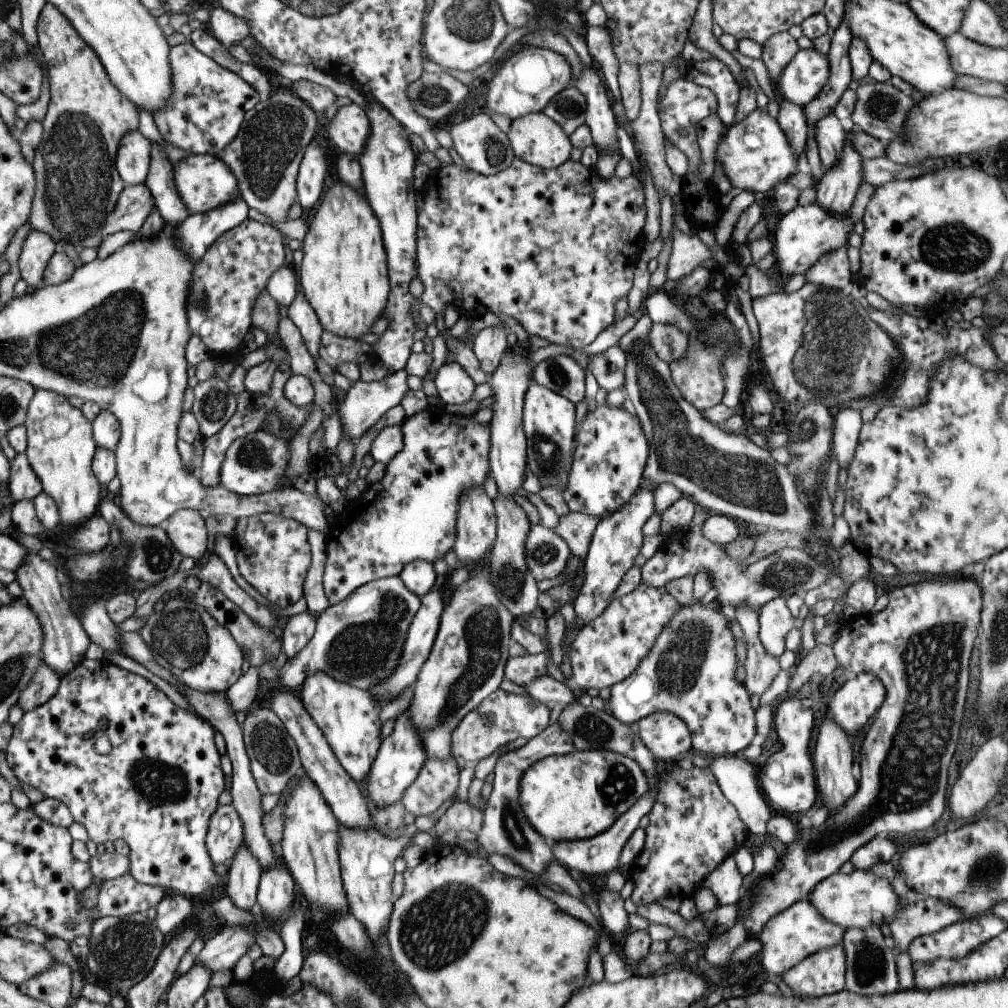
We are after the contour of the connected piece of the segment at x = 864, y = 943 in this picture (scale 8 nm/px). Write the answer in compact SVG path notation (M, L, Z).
M869 926L865 930L845 929L840 946L844 949L844 989L848 992L869 996L869 994L891 994L895 990L900 990L894 952L877 926Z

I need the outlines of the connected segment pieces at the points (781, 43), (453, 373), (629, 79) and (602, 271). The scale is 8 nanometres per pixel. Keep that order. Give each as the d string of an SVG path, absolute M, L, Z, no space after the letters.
M787 31L772 34L762 45L761 62L764 64L771 83L775 84L781 70L799 50L796 40Z
M455 361L445 362L436 370L433 384L437 396L445 404L466 404L475 385L465 370Z
M619 61L618 63L618 89L620 100L622 102L625 116L628 122L637 119L640 109L640 80L638 75L638 66Z
M515 157L505 170L489 176L471 170L465 172L454 164L440 166L440 168L430 171L422 192L423 206L421 206L421 211L416 214L416 274L423 284L423 294L419 298L435 314L438 312L443 314L447 304L453 305L459 316L469 320L481 316L483 313L502 312L515 318L528 336L539 336L547 342L571 346L573 349L585 348L604 328L613 324L613 304L615 304L615 300L623 298L629 292L639 252L646 244L643 230L646 217L643 185L635 174L630 174L623 180L618 180L613 176L605 181L601 180L593 167L583 166L579 161L567 159L558 167L539 169Z

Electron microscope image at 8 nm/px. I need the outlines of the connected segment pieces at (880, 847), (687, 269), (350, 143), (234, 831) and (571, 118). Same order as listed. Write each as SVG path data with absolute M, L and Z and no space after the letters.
M878 835L857 848L849 862L855 869L868 871L873 864L888 863L896 851L895 844L888 840L887 835Z
M672 228L672 250L667 265L667 283L686 277L697 265L712 258L711 250L701 242L697 235L689 236Z
M352 102L336 109L326 130L338 150L357 157L369 134L369 121L365 111Z
M217 805L209 817L204 838L207 854L213 864L230 861L236 848L243 843L242 824L233 805Z
M567 86L541 110L547 118L564 130L565 135L570 135L578 126L584 124L586 117L585 97L573 86Z

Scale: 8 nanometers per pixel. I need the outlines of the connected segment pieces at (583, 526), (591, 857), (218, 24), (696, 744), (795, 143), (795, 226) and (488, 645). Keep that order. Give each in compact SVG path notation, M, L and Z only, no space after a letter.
M571 512L558 517L557 525L551 529L567 544L571 554L582 562L584 559L593 529L599 522L599 516L587 516L581 512Z
M650 784L648 791L641 797L628 811L625 811L616 821L602 833L588 839L566 840L554 842L551 846L551 854L553 858L567 870L577 870L581 874L587 876L601 876L611 872L613 868L617 868L618 858L627 839L631 833L637 828L637 823L641 820L641 816L645 816L650 811L652 802L656 797L656 786Z
M221 7L210 12L210 20L207 23L211 32L213 32L213 37L224 47L229 47L233 42L239 42L246 36L250 36L247 21Z
M701 598L693 599L689 605L681 605L666 622L666 625L660 630L657 635L653 646L647 651L647 654L641 659L639 666L631 673L627 678L616 682L613 686L610 686L610 697L605 702L605 709L609 714L613 715L618 722L623 724L636 723L639 719L644 716L650 715L651 713L664 712L671 713L680 718L689 730L690 734L690 745L692 746L691 752L695 752L699 755L719 757L723 754L735 754L740 750L744 750L751 742L753 736L755 736L755 722L754 722L754 711L750 706L750 696L747 696L745 688L742 682L737 682L735 678L735 642L734 637L729 631L729 620L719 612L721 609L715 599L708 604L703 605L700 601Z
M782 99L777 109L776 122L779 124L779 128L783 130L785 138L789 140L791 150L797 156L805 153L807 122L805 122L803 106L797 106L795 102Z
M815 202L806 206L794 207L791 212L783 214L775 229L770 233L772 251L779 272L790 277L793 274L803 274L817 260L820 260L823 254L846 246L847 236L853 231L853 224L849 228L849 223L848 215L837 216L833 212L829 214L823 208L819 208Z
M487 562L471 568L467 579L456 586L449 602L443 607L430 653L411 687L412 697L407 712L410 714L410 721L422 736L427 759L449 757L450 734L453 727L485 697L498 689L499 682L504 678L505 661L508 659L507 648L512 642L510 630L513 622L515 616L503 606L496 595Z

